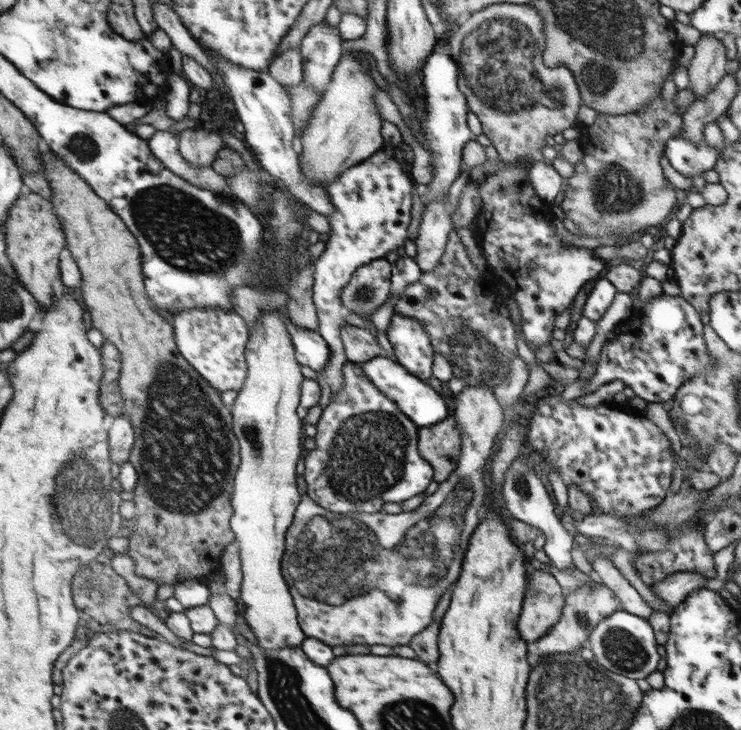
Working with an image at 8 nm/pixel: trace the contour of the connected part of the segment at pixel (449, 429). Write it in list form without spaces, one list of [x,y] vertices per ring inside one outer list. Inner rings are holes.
[[[454,416],[436,425],[419,427],[420,440],[418,450],[426,462],[434,466],[434,480],[444,482],[458,466],[460,450],[462,450],[462,429]]]

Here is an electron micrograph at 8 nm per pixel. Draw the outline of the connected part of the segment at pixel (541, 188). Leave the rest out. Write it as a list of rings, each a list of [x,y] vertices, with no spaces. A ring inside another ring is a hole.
[[[549,159],[535,162],[529,172],[529,180],[540,196],[540,200],[548,203],[549,206],[554,202],[554,198],[563,190],[563,178],[550,164]]]

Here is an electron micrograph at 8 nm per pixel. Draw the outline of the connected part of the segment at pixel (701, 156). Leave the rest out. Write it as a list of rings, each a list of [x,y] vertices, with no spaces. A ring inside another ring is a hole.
[[[674,137],[666,145],[666,159],[678,174],[693,179],[700,174],[713,170],[724,146],[712,148],[705,140],[698,144],[688,144],[684,138]]]

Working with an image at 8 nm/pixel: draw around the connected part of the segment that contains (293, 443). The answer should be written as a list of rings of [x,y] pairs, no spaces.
[[[276,309],[273,312],[262,313],[261,316],[254,323],[254,328],[250,329],[249,342],[246,346],[245,358],[248,359],[248,377],[242,389],[238,390],[238,396],[234,400],[234,404],[230,407],[230,414],[232,415],[232,431],[238,440],[240,450],[240,470],[238,470],[238,476],[234,478],[234,494],[232,496],[232,505],[234,506],[234,517],[232,521],[233,532],[236,537],[240,548],[240,559],[242,559],[242,571],[243,582],[241,585],[240,596],[236,599],[237,611],[240,614],[240,619],[243,619],[252,627],[254,631],[254,637],[252,638],[258,642],[258,646],[266,648],[267,650],[281,650],[282,648],[296,648],[301,647],[305,643],[307,635],[301,629],[300,621],[297,618],[297,608],[294,608],[292,604],[293,593],[292,590],[288,590],[289,584],[286,584],[285,576],[282,576],[284,572],[282,561],[284,560],[285,553],[284,548],[287,548],[287,542],[284,542],[284,532],[289,531],[289,527],[292,525],[292,516],[296,516],[297,507],[300,505],[300,492],[298,492],[298,486],[296,486],[296,462],[300,460],[300,452],[302,452],[302,430],[304,430],[304,424],[300,420],[300,415],[297,413],[298,406],[301,404],[301,386],[302,381],[305,380],[305,376],[302,372],[302,365],[297,361],[296,348],[293,344],[293,339],[290,338],[288,328],[282,320],[282,310]]]

